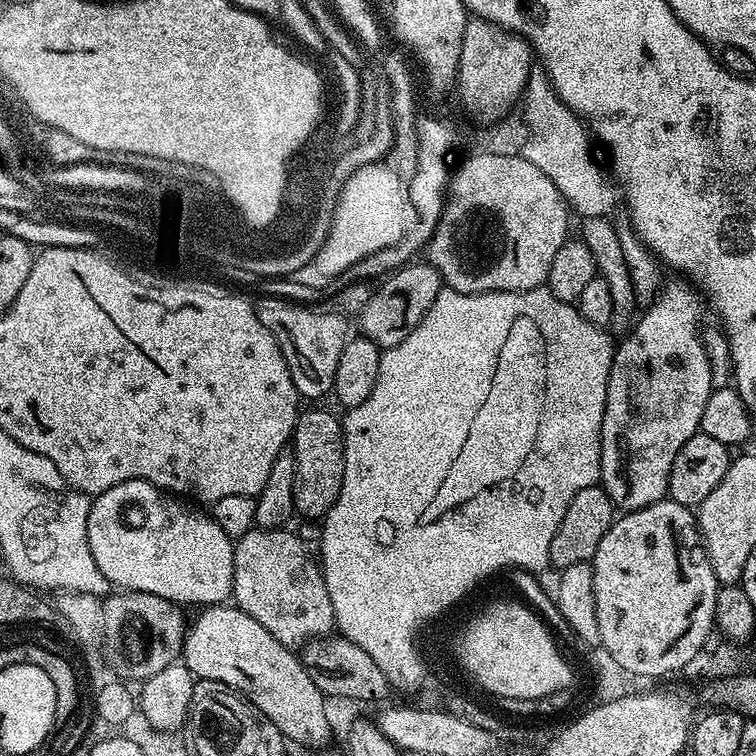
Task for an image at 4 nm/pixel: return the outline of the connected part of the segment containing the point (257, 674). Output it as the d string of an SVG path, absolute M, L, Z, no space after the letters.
M213 604L201 607L197 612L200 613L196 621L187 625L182 653L182 663L191 670L193 677L196 680L217 680L245 696L258 711L270 718L270 722L274 722L274 726L278 726L285 741L294 740L298 744L309 744L312 748L322 747L332 736L332 724L324 709L326 697L314 678L310 678L303 659L293 649L282 646L282 642L278 642L278 638L274 638L262 622L254 622L254 618L240 608Z

